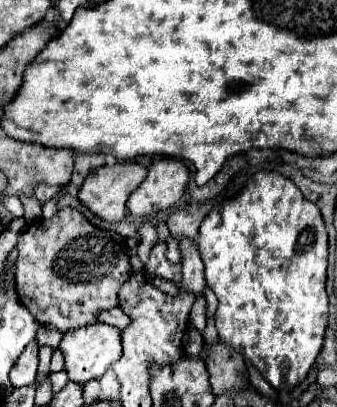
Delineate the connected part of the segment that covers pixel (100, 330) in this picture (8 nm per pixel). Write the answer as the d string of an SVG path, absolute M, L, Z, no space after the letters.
M102 322L70 330L64 334L58 350L64 354L64 368L70 378L70 382L88 382L92 378L100 378L114 360L122 356L122 346L120 346L120 330L114 326L106 326Z

